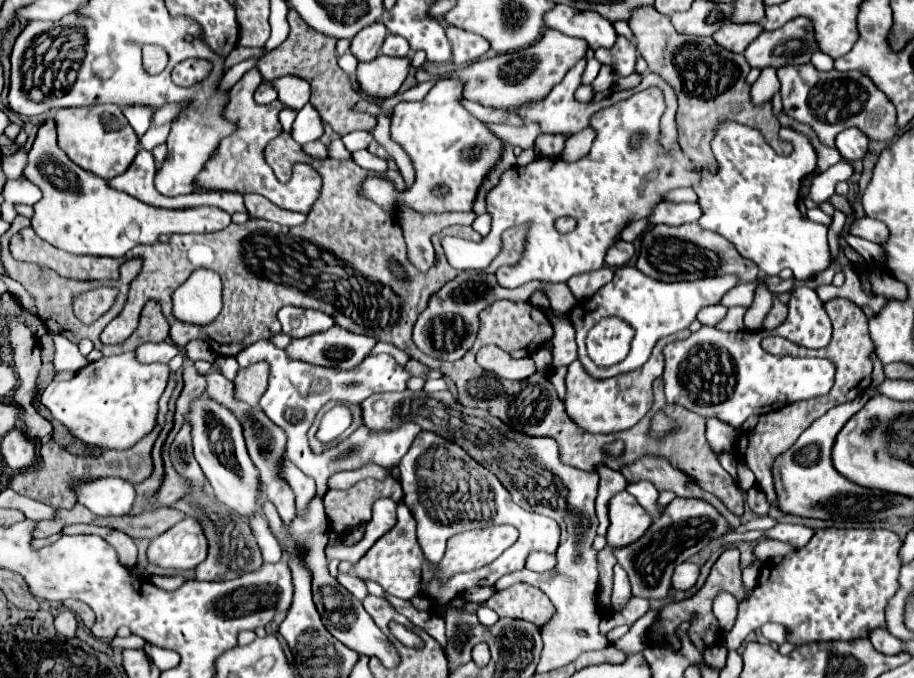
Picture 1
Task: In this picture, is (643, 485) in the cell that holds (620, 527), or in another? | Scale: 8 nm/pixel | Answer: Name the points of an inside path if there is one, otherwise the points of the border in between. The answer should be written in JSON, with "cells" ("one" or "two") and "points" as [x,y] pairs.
{"cells":"two","points":[[626,491],[635,496],[637,502],[645,508],[647,514],[652,516],[654,521]]}

